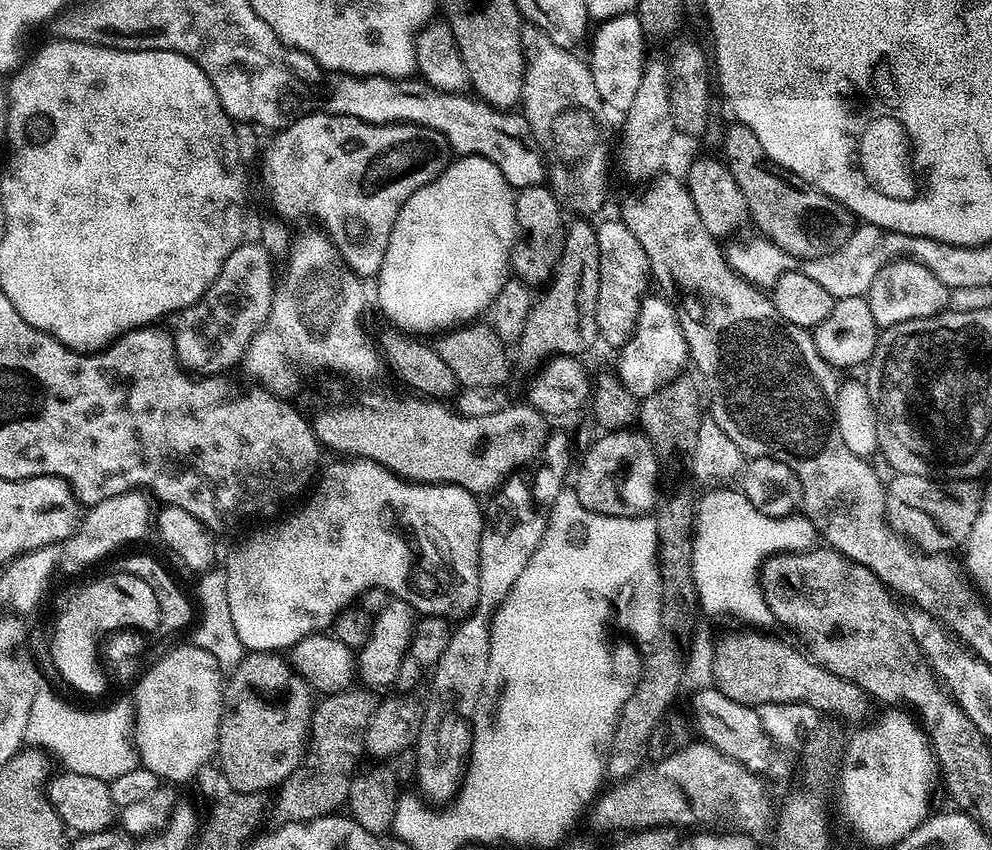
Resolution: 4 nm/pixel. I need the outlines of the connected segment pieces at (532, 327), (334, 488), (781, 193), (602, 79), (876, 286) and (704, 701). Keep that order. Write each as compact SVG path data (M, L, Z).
M587 219L569 223L564 233L564 245L556 273L543 289L544 297L533 303L526 318L526 330L518 341L520 360L526 367L536 370L553 356L579 357L598 344L598 238L596 229Z
M344 458L341 464L332 464L324 472L324 477L315 481L311 489L312 497L297 512L281 518L277 524L268 524L257 532L252 532L232 553L228 561L222 564L226 574L226 598L230 601L230 618L234 621L234 630L248 652L280 652L291 649L302 638L316 632L331 629L332 621L339 612L344 611L360 595L371 588L386 590L395 599L404 600L415 608L420 616L440 616L449 622L459 622L469 616L478 602L480 593L480 535L484 529L482 504L477 497L465 488L453 484L428 484L396 476L389 468L373 460Z
M732 122L728 137L724 140L724 152L728 169L734 174L734 182L746 197L751 223L761 237L774 246L786 250L797 261L817 260L837 252L856 232L858 217L842 202L822 194L814 185L807 184L785 174L765 156L754 130L739 122Z
M635 14L603 21L601 28L604 29L597 34L596 41L592 44L592 58L590 57L594 83L605 105L612 112L614 110L617 114L623 114L634 103L638 82L642 82L642 70L646 63L646 37L640 25L640 17Z
M915 258L892 260L878 274L874 274L874 282L870 282L870 290L866 297L870 306L870 314L874 314L877 329L883 330L898 322L910 322L918 318L937 316L949 307L950 290L926 266Z
M715 687L700 691L692 702L694 720L702 734L701 739L714 745L732 760L738 761L751 772L767 773L774 754L774 745L760 724L755 707L726 698Z

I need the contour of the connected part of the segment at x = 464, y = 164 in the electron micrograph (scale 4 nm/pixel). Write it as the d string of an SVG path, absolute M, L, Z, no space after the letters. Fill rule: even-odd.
M477 156L453 159L442 175L414 190L398 210L382 266L374 277L375 303L380 303L399 331L409 334L443 334L483 317L494 302L494 294L510 279L512 243L516 241L515 209L514 190L494 162Z

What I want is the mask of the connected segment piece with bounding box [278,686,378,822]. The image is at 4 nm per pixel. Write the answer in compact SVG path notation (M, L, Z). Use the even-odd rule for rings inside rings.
M353 686L347 692L333 692L315 701L312 710L312 727L306 745L306 751L300 767L288 775L288 779L279 785L280 812L285 821L313 820L319 816L331 816L345 807L348 791L361 767L360 755L365 755L364 735L378 705L375 691L364 686Z

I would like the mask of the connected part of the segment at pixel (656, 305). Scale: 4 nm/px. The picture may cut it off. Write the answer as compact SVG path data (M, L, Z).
M645 295L640 304L640 313L636 330L632 333L624 347L619 349L620 361L614 369L621 383L628 387L630 394L643 398L654 394L662 382L677 377L680 367L689 363L688 343L684 337L682 320L676 317L676 312L660 296Z

